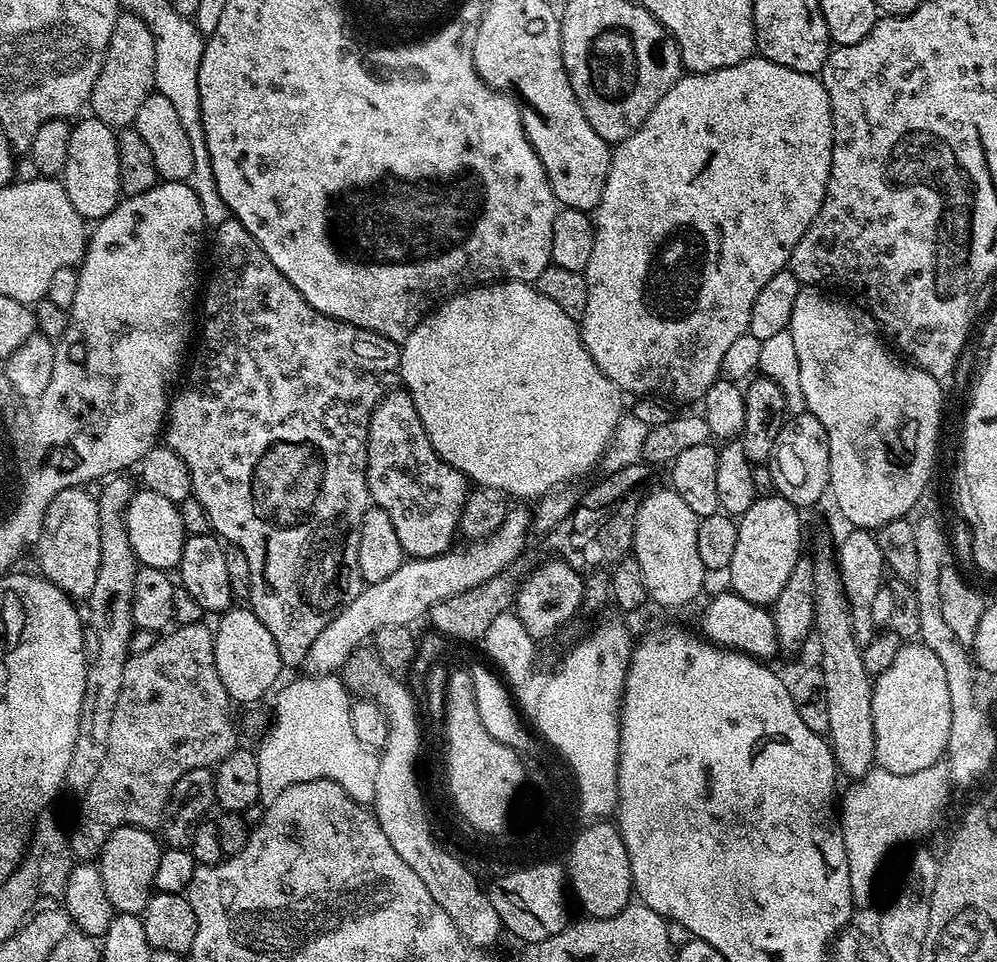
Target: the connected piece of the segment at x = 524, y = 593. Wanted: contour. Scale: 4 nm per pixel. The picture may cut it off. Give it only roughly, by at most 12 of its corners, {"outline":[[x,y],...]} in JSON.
{"outline":[[548,558],[519,581],[514,611],[537,642],[586,600],[585,577]]}

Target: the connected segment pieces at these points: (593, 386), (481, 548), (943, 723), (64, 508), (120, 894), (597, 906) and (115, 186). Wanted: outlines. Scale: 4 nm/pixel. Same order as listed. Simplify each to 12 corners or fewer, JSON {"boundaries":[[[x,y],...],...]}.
{"boundaries":[[[531,283],[402,341],[438,455],[520,502],[604,454],[625,393]],[[533,513],[434,558],[405,559],[314,638],[303,667],[336,674],[364,639],[501,575]],[[901,643],[872,685],[875,763],[914,774],[947,753],[934,650]],[[59,491],[39,539],[44,578],[88,597],[100,566],[97,497]],[[119,828],[100,849],[117,913],[140,916],[154,895],[162,844]],[[619,827],[581,829],[566,880],[589,917],[614,918],[634,896]],[[72,124],[62,183],[95,222],[122,199],[116,132]]]}

